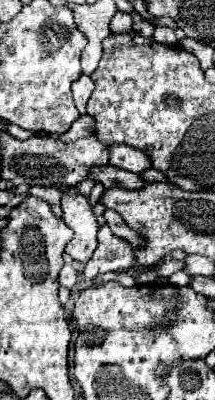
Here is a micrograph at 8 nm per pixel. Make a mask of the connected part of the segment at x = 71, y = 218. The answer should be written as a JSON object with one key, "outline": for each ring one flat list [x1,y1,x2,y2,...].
{"outline":[[63,193,63,221,75,231,75,237,67,243,65,253,69,253,75,261,87,263,97,247,97,219,91,211,87,197]]}

